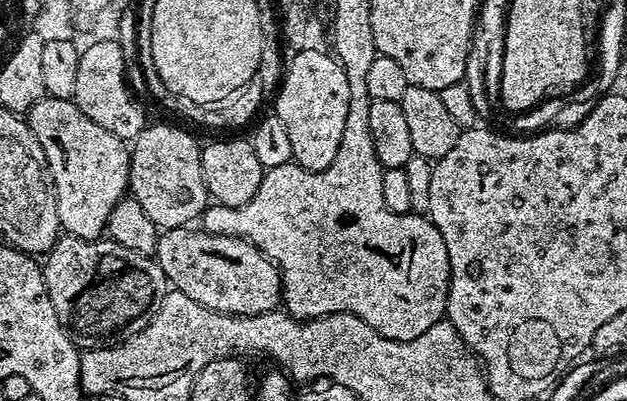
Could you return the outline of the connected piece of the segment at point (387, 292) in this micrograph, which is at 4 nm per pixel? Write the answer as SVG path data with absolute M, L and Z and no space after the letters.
M353 90L349 98L349 114L345 114L345 134L341 134L341 146L337 146L337 158L329 162L329 166L323 172L310 172L302 168L300 164L289 163L285 166L273 166L264 171L261 178L261 186L257 186L257 194L245 202L240 208L230 208L212 203L202 214L201 228L204 232L221 234L222 236L240 236L243 240L250 240L254 248L259 248L265 253L279 270L279 278L283 282L283 295L281 297L282 307L287 315L295 317L296 320L316 320L319 316L328 316L338 312L351 312L361 322L373 326L377 334L381 334L390 340L409 342L429 326L433 326L438 320L444 319L447 311L447 292L451 289L451 267L449 266L449 254L445 250L445 242L437 230L437 226L426 215L416 214L414 211L405 214L393 214L385 206L381 198L381 178L384 167L375 156L375 147L366 126L369 122L369 97L366 92Z

